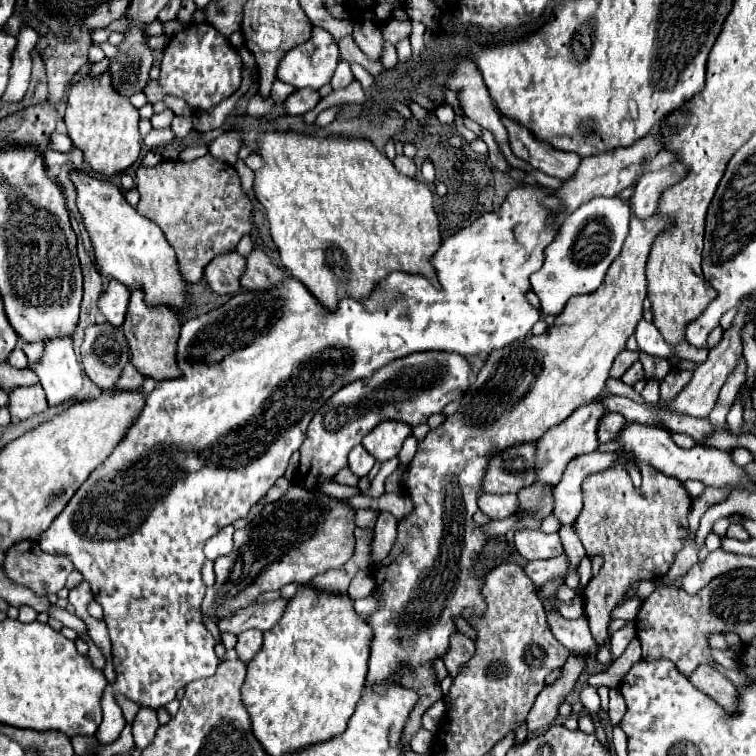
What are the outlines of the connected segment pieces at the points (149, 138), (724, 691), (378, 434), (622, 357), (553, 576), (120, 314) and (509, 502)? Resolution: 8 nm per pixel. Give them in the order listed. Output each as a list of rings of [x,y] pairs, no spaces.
[[[169,126],[169,128],[163,128],[163,130],[151,130],[151,132],[143,138],[143,142],[145,142],[147,148],[159,148],[159,146],[169,144],[173,138],[175,138],[175,134],[173,134],[173,130],[171,130],[171,126]]]
[[[699,666],[689,680],[701,692],[711,696],[719,706],[723,706],[727,714],[737,712],[737,686],[733,686],[733,682],[727,676],[723,676],[711,666]]]
[[[387,420],[383,424],[377,424],[375,430],[371,430],[363,438],[361,444],[379,462],[385,462],[385,460],[397,456],[397,452],[401,448],[403,440],[407,438],[407,434],[411,434],[409,424],[403,424],[399,420]]]
[[[623,350],[623,352],[615,358],[615,362],[613,362],[611,372],[609,372],[609,378],[621,378],[623,372],[625,372],[633,362],[637,362],[637,360],[639,360],[639,352]]]
[[[565,554],[551,558],[551,560],[533,560],[527,562],[527,566],[523,568],[527,572],[527,576],[533,580],[533,584],[543,586],[551,580],[559,580],[567,576],[567,568],[569,568],[569,560]]]
[[[117,280],[109,282],[109,288],[99,296],[99,310],[107,318],[109,324],[115,324],[121,328],[129,304],[129,288],[119,284]]]
[[[481,494],[479,498],[479,510],[487,514],[491,520],[503,520],[519,510],[519,502],[515,494]]]

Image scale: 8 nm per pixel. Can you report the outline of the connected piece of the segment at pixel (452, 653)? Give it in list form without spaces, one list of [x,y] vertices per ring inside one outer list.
[[[455,632],[451,638],[451,650],[443,658],[445,668],[451,674],[451,678],[455,678],[461,672],[463,664],[467,664],[467,660],[471,660],[471,654],[475,654],[475,644],[471,642],[471,638]]]

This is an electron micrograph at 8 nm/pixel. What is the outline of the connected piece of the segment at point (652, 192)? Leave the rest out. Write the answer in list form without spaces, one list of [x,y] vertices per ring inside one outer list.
[[[673,162],[661,170],[647,172],[635,186],[635,194],[631,196],[631,214],[637,218],[649,218],[655,214],[661,192],[687,176],[687,166],[681,162]]]

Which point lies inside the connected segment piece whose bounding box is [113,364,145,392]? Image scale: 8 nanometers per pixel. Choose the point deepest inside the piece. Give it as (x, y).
(130, 379)

